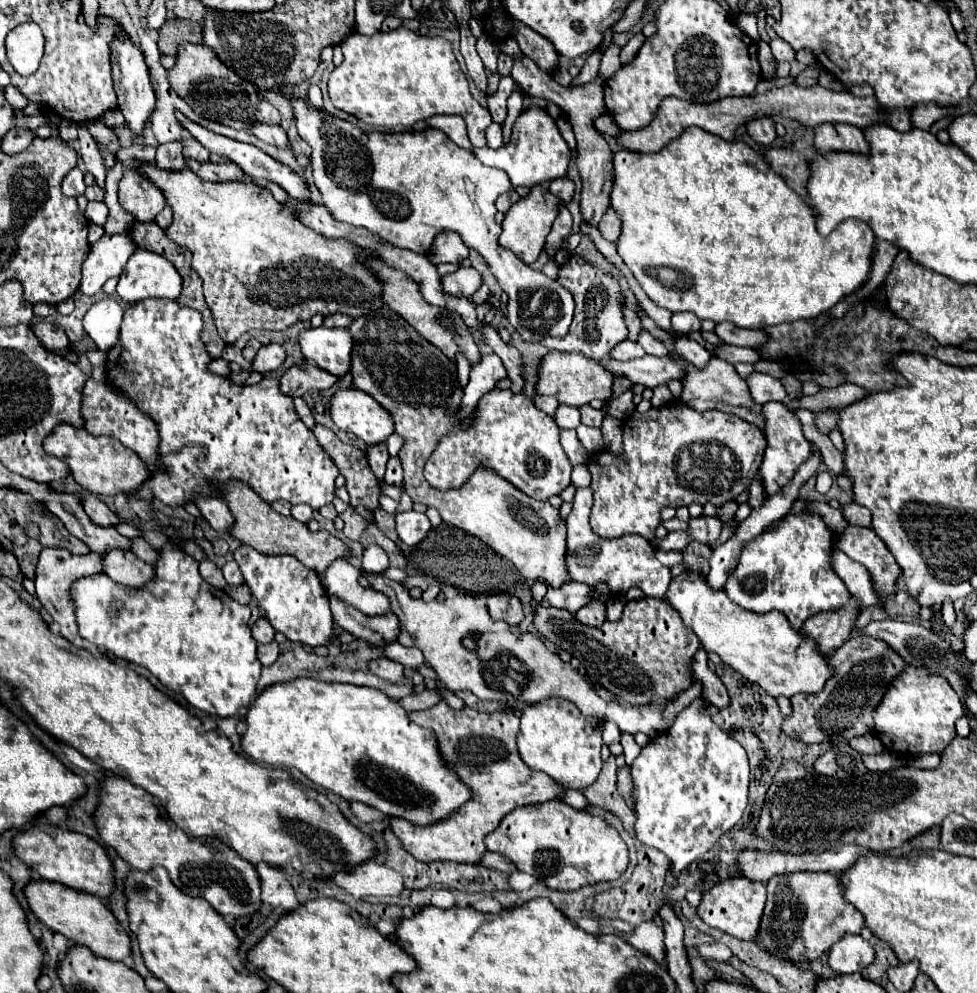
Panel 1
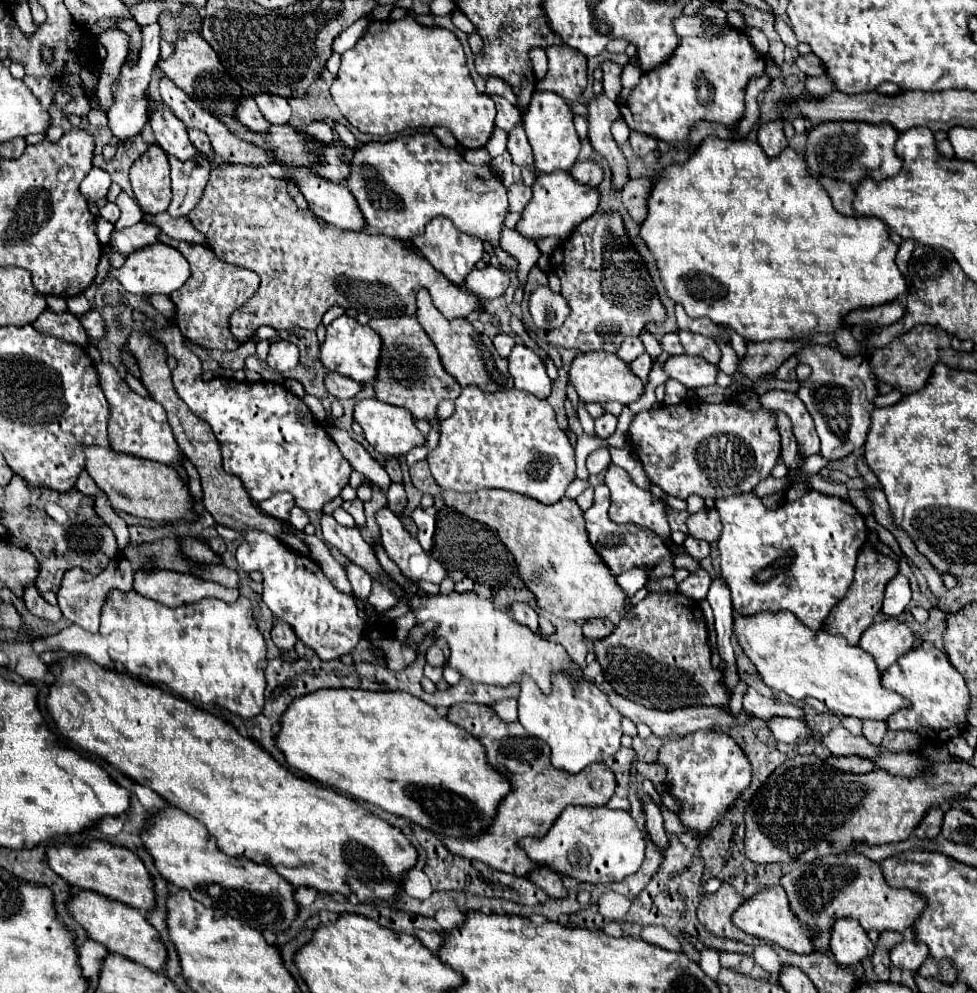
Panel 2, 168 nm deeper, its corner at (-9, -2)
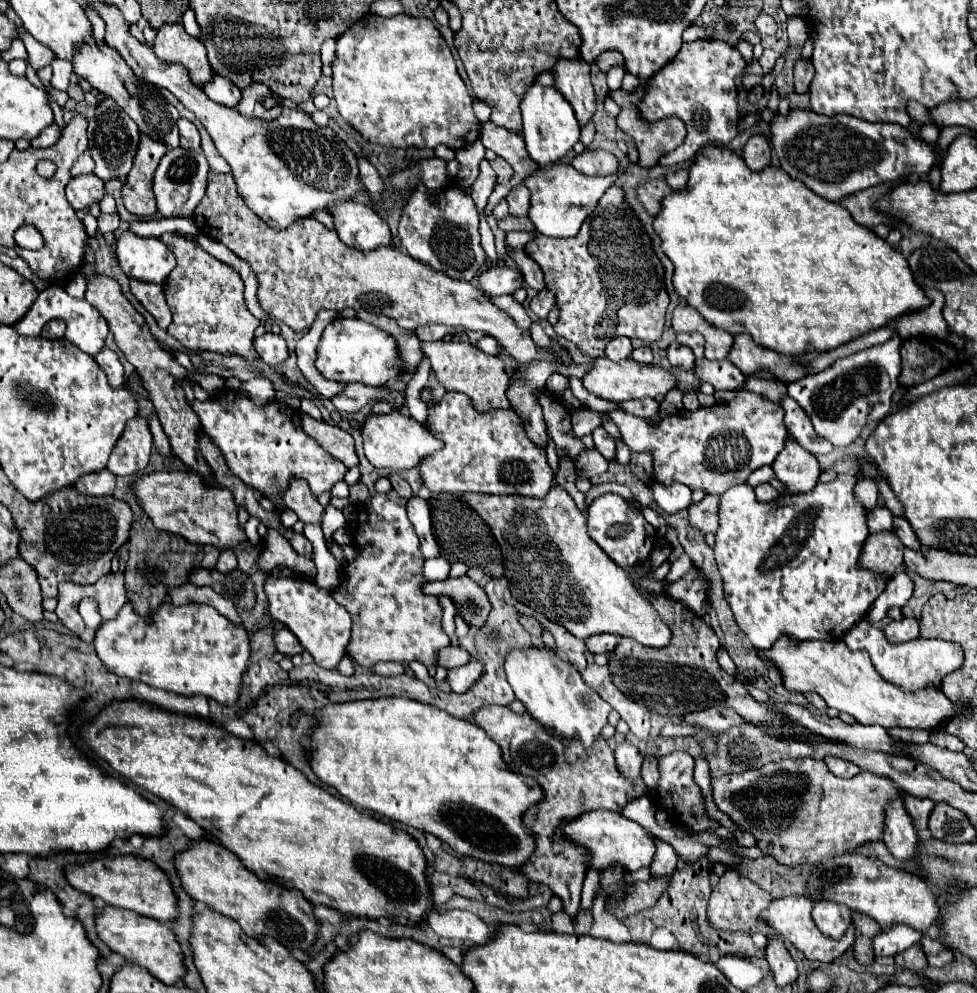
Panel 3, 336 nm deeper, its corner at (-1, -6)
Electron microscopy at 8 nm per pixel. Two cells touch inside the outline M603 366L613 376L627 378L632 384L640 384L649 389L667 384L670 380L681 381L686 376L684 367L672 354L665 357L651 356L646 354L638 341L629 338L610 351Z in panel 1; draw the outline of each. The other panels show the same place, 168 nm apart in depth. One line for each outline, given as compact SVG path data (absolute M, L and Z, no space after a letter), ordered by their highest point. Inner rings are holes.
M627 338L620 342L615 349L612 349L609 354L609 359L617 360L617 362L632 361L634 358L644 356L646 351L638 344L638 341L632 341Z
M645 354L626 362L617 362L608 358L603 366L611 371L613 376L627 378L632 384L640 384L649 389L667 384L670 380L681 381L686 376L684 367L672 354L665 357Z

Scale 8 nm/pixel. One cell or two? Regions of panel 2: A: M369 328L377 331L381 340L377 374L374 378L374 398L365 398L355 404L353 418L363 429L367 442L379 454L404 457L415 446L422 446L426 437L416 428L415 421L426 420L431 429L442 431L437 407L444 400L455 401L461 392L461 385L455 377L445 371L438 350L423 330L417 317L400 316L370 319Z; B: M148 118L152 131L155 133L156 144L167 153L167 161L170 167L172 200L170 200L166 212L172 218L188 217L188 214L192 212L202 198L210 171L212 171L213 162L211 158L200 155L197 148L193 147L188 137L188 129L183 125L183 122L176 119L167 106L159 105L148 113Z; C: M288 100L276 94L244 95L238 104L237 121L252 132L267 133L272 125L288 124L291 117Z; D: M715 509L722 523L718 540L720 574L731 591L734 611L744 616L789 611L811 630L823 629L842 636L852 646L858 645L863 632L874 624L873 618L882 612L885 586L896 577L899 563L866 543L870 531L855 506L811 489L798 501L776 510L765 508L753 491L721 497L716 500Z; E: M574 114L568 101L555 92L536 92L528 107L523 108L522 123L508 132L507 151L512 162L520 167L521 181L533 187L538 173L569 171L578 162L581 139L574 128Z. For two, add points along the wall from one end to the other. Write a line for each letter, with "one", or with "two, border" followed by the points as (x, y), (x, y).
A: two, border (374, 398), (404, 407), (415, 420)
B: two, border (167, 155), (171, 154), (182, 160), (199, 155)
C: two, border (252, 96), (259, 111), (272, 124)
D: two, border (866, 543), (860, 548), (855, 558), (852, 580), (844, 596), (830, 610), (822, 628)
E: two, border (522, 123), (531, 148), (532, 164), (520, 167)

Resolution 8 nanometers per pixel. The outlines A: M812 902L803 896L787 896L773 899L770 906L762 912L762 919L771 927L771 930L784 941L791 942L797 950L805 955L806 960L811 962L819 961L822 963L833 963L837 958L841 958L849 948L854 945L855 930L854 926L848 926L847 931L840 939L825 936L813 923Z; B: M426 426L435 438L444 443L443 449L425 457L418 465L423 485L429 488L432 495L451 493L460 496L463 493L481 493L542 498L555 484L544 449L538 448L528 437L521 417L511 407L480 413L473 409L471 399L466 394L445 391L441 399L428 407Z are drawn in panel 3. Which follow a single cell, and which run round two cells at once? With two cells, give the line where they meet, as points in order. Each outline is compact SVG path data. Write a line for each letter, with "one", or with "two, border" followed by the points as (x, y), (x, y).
A: one
B: one

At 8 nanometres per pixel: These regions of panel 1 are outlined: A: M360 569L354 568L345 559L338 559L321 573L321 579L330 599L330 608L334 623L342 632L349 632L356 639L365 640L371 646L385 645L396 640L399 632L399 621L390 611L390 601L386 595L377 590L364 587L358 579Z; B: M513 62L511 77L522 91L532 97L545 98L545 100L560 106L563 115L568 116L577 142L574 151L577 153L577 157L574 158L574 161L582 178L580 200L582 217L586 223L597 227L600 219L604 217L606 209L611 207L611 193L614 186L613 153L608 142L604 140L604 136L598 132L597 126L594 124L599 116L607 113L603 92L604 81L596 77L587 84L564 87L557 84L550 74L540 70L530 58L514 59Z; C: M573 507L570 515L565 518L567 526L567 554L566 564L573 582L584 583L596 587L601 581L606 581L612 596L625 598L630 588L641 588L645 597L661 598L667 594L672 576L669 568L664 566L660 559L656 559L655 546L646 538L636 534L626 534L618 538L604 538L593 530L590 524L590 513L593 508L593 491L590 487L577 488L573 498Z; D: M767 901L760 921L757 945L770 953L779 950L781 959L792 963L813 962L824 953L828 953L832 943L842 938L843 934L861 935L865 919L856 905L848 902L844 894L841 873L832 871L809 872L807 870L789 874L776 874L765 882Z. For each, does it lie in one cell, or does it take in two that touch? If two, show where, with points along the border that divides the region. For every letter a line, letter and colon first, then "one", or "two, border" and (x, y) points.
A: two, border (329, 596), (334, 594), (353, 605), (360, 612), (367, 614), (376, 615), (389, 611)
B: one
C: one
D: one

